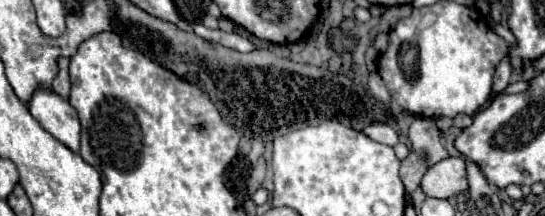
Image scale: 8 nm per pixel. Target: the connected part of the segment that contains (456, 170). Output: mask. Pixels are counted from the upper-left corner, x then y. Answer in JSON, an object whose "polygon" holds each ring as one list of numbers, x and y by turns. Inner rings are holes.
{"polygon":[[460,156,446,158,430,166,420,182,420,188,430,198,450,198,468,190,464,160]]}

